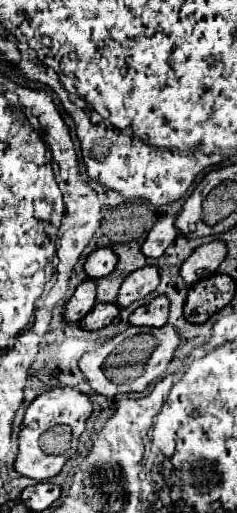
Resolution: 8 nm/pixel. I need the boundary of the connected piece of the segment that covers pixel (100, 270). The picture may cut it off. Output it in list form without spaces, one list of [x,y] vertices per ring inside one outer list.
[[[98,248],[88,254],[88,258],[84,262],[84,270],[90,280],[98,280],[102,276],[108,276],[114,270],[116,262],[118,262],[118,258],[114,256],[114,252],[110,248]]]

